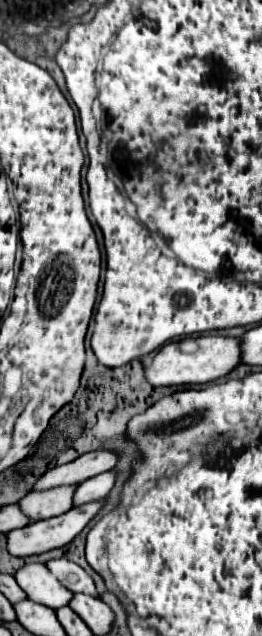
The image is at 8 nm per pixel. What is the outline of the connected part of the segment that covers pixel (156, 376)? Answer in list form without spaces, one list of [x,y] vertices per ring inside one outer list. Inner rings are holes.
[[[184,337],[180,341],[166,343],[152,365],[146,369],[146,379],[152,385],[202,385],[226,377],[242,363],[238,337]]]

